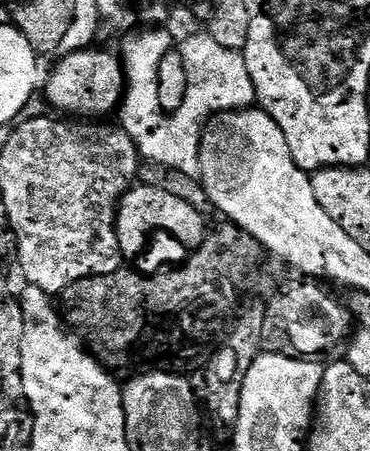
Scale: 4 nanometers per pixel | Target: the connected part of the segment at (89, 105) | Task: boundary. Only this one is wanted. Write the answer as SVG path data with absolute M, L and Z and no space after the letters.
M96 49L71 52L58 58L57 68L49 75L49 80L44 80L43 91L49 98L49 103L54 107L54 112L64 113L69 117L84 117L89 121L97 121L100 115L109 115L118 110L122 104L124 82L118 78L109 79L113 71L105 67L105 55Z

